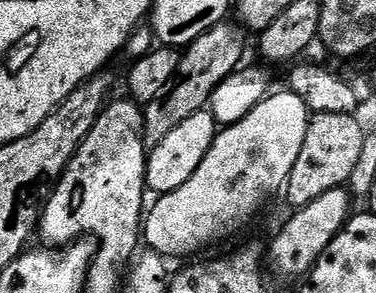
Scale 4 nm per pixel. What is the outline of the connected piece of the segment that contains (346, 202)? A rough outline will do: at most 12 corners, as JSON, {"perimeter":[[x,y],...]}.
{"perimeter":[[331,189],[297,208],[270,265],[305,276],[347,225],[354,197]]}

